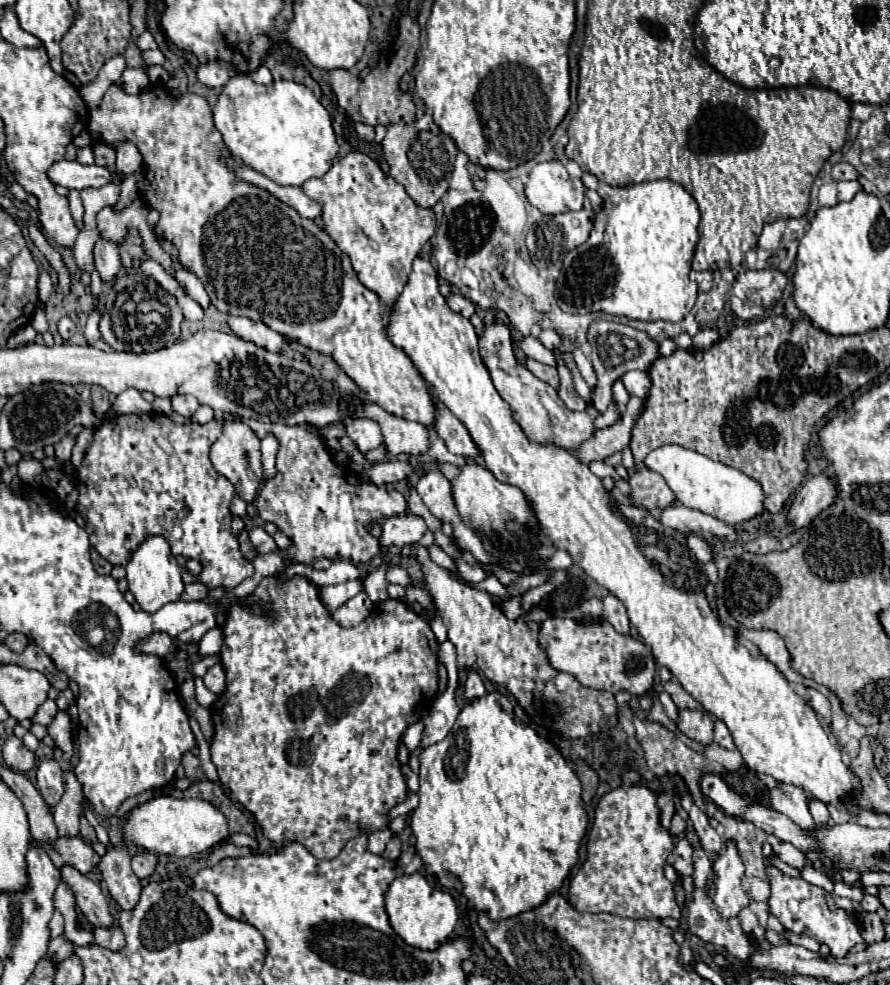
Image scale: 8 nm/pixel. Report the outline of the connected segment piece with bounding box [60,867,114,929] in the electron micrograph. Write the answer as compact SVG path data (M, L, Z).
M62 867L60 873L62 873L62 879L72 887L76 895L76 905L84 913L84 917L94 927L110 929L114 925L114 917L110 913L108 901L102 895L100 887L94 881L90 881L86 875L76 871L74 867Z

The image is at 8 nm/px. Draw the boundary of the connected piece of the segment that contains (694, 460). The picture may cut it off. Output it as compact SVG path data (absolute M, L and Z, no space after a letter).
M680 445L658 447L644 459L644 465L664 477L668 487L674 491L676 501L690 509L698 509L708 513L728 525L738 525L742 521L752 519L764 511L762 507L762 489L754 479L744 475L738 469L732 469L724 463L712 461L706 455L684 449Z

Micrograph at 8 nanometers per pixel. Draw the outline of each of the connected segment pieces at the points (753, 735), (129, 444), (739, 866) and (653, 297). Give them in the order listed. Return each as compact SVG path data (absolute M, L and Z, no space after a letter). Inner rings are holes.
M420 257L414 259L410 279L396 301L396 311L390 315L390 325L386 331L390 341L412 359L414 367L420 371L432 393L468 429L472 441L480 451L480 457L484 459L486 469L492 471L498 481L514 485L524 493L538 519L540 533L546 535L554 543L554 547L566 549L594 581L598 581L624 603L630 623L636 627L642 641L652 647L656 661L668 667L672 675L676 675L680 685L696 701L700 701L708 713L714 713L714 717L726 723L748 769L768 773L782 783L794 783L826 805L858 813L858 807L848 801L854 795L862 793L856 773L842 761L838 745L830 739L828 731L822 727L806 699L798 695L794 687L790 687L776 665L770 663L764 655L754 657L738 641L732 629L726 629L718 623L718 617L712 613L702 589L708 579L702 571L702 565L686 547L686 537L680 531L664 527L642 507L612 501L610 491L604 489L602 481L588 469L588 465L578 461L562 447L542 445L526 437L522 427L514 421L510 405L498 395L492 385L488 369L478 353L478 335L472 323L460 313L452 311L446 299L440 295L436 269L430 261L424 261Z
M118 415L106 419L96 431L90 449L82 465L74 473L74 483L78 489L78 513L86 519L86 533L90 535L90 545L114 567L126 567L130 555L154 535L162 535L172 549L172 555L182 555L186 559L196 559L202 563L200 581L206 587L230 587L254 575L254 567L242 557L238 549L238 539L230 531L232 513L230 501L234 497L234 485L220 477L210 459L210 447L222 433L222 421L212 419L206 425L190 423L178 425L162 415L162 425L152 415Z
M726 839L724 849L714 861L714 877L710 883L710 897L722 917L736 917L742 907L748 905L748 895L742 885L744 863L736 849L736 843Z
M584 173L582 183L588 189L594 189L602 197L604 205L594 219L594 229L588 241L564 257L564 287L560 299L580 315L604 311L640 321L682 321L696 303L696 289L690 291L688 279L700 223L700 211L694 203L694 197L682 185L670 179L656 179L628 187L610 187L608 183L598 181L594 175Z

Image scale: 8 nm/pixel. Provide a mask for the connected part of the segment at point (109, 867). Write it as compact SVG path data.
M108 845L106 853L100 857L98 869L108 885L112 899L126 911L134 909L140 899L142 885L140 885L140 879L130 869L130 855L126 847Z

